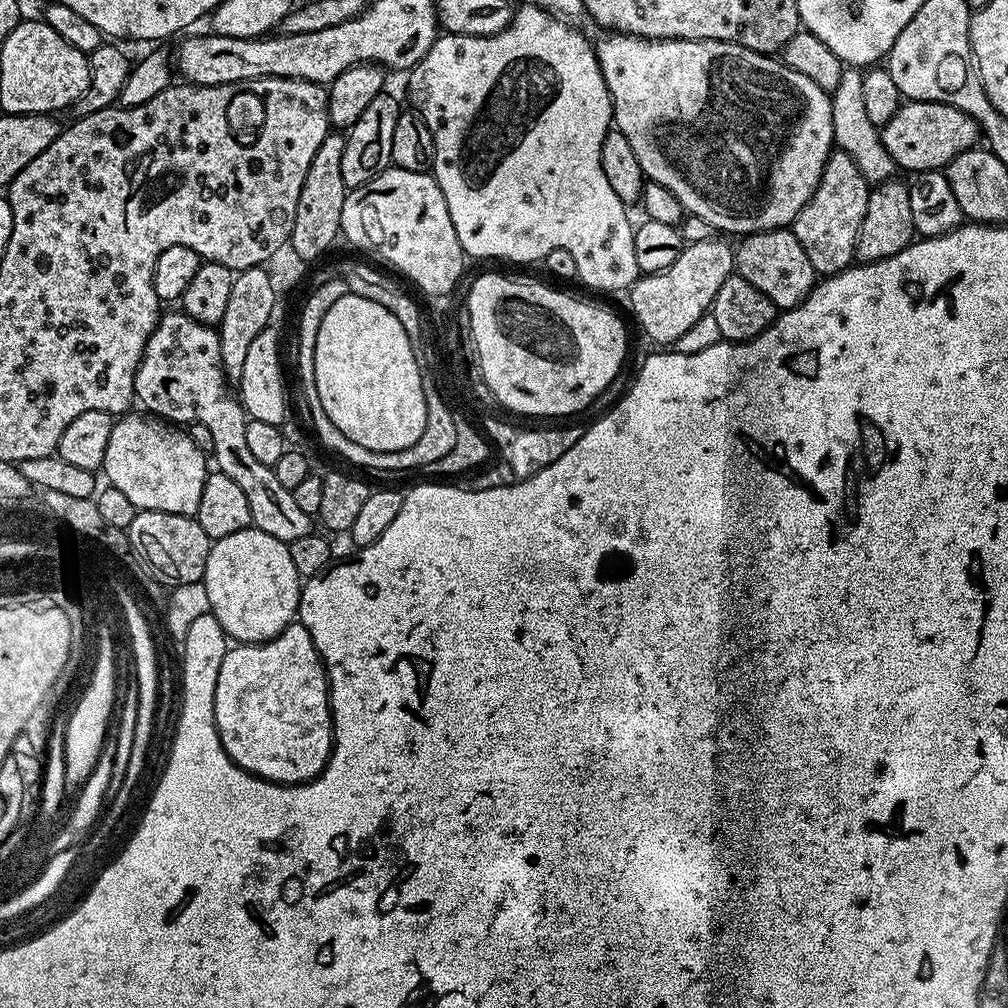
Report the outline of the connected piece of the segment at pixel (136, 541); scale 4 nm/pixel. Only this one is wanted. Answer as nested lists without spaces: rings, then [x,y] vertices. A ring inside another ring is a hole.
[[[137,511],[134,522],[126,529],[131,551],[144,559],[151,579],[165,586],[198,584],[204,579],[206,558],[213,541],[195,518],[169,512]]]

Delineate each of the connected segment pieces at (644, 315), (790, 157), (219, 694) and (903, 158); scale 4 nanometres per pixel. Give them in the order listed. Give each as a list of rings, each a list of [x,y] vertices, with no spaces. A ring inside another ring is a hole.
[[[713,238],[685,244],[682,254],[678,254],[678,258],[674,258],[674,266],[661,272],[641,275],[632,285],[630,289],[632,312],[636,315],[641,330],[656,343],[656,346],[675,345],[676,340],[682,338],[682,334],[686,334],[686,330],[690,330],[690,326],[694,326],[694,322],[698,322],[698,318],[702,318],[702,314],[712,311],[712,303],[718,290],[722,287],[722,282],[726,282],[726,278],[733,275],[733,272],[734,248],[731,243],[728,245],[724,240]]]
[[[613,32],[611,34],[604,34],[604,37],[600,41],[597,39],[594,47],[596,49],[596,57],[600,63],[600,69],[602,70],[602,78],[606,82],[608,93],[612,99],[612,115],[615,127],[622,134],[626,134],[626,138],[630,142],[630,147],[634,150],[634,155],[638,157],[638,166],[642,166],[645,177],[651,183],[658,186],[666,186],[666,190],[670,190],[670,194],[674,194],[674,198],[678,198],[678,202],[684,207],[685,213],[702,218],[714,230],[720,231],[721,228],[724,232],[751,234],[753,232],[768,232],[772,228],[788,228],[794,217],[802,210],[802,206],[806,206],[806,202],[810,202],[810,198],[822,178],[822,170],[826,166],[829,156],[834,151],[833,140],[835,138],[834,119],[831,118],[831,95],[822,91],[818,86],[814,86],[814,82],[810,82],[810,78],[806,78],[803,74],[798,74],[798,70],[790,70],[775,55],[755,52],[749,48],[742,47],[740,44],[731,44],[730,42],[722,42],[721,40],[647,40],[641,36],[625,36],[622,32]]]
[[[293,622],[286,630],[282,630],[282,634],[278,634],[273,640],[267,640],[265,644],[237,643],[225,656],[223,653],[218,660],[214,681],[214,718],[220,735],[220,746],[239,768],[280,786],[300,786],[319,776],[332,754],[332,708],[328,704],[328,672],[314,646],[314,638],[310,638],[310,630],[306,630],[302,623]]]
[[[908,100],[879,129],[881,142],[889,151],[897,169],[918,172],[935,172],[947,169],[948,163],[968,148],[977,147],[982,133],[979,124],[962,110],[933,100]]]

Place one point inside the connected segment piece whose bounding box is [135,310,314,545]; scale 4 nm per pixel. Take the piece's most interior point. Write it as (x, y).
(179, 379)

